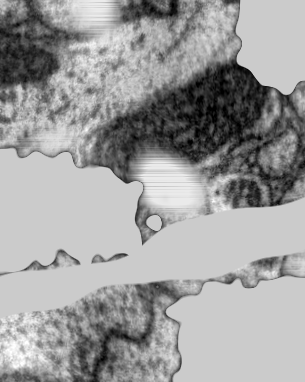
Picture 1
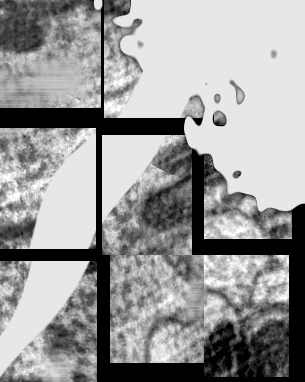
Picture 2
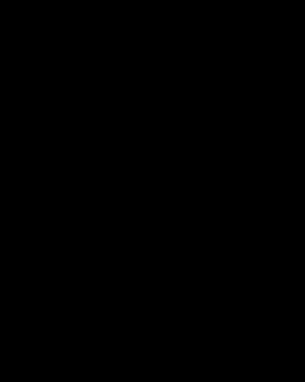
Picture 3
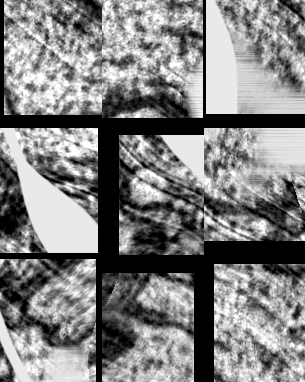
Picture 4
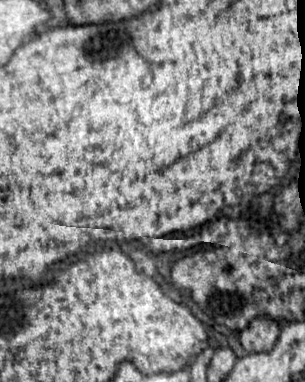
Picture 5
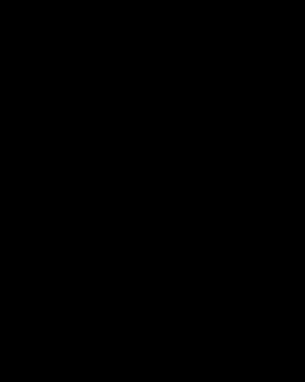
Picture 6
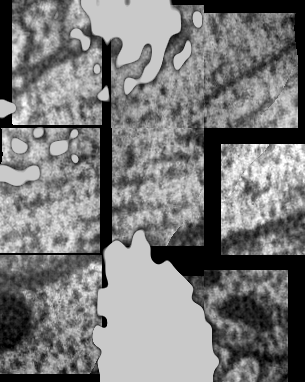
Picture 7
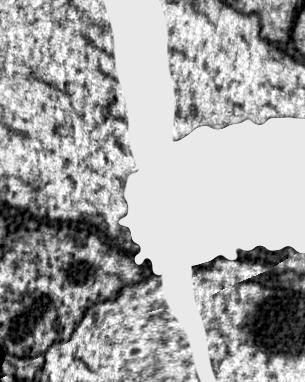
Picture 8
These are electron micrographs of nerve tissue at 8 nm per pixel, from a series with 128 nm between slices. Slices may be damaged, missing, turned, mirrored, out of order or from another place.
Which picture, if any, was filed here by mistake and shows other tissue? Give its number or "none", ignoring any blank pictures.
none

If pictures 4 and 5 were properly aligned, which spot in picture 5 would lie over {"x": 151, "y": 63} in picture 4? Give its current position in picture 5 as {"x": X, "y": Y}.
{"x": 60, "y": 188}

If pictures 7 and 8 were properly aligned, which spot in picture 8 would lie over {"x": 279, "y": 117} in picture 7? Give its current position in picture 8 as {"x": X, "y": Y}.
{"x": 26, "y": 112}

